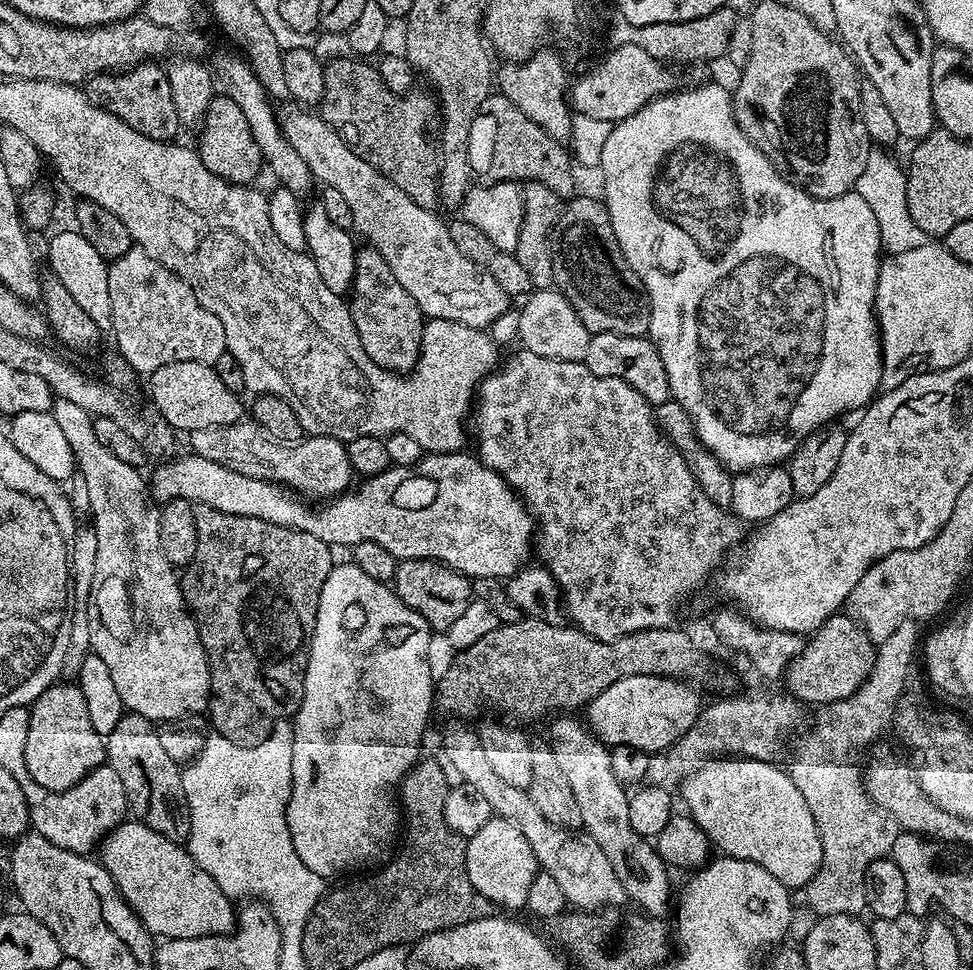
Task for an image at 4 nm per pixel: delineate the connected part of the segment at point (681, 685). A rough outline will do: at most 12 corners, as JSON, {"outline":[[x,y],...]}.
{"outline":[[670,676],[622,678],[586,705],[609,746],[660,754],[702,703]]}

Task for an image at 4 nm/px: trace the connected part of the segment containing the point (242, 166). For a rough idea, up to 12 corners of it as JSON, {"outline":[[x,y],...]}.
{"outline":[[213,95],[198,143],[218,178],[251,185],[264,155],[231,95]]}

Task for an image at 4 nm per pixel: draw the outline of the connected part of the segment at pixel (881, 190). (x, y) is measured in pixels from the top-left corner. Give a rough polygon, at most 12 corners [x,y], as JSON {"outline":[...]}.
{"outline":[[869,151],[854,191],[878,218],[880,246],[906,254],[930,243],[910,218],[905,169]]}

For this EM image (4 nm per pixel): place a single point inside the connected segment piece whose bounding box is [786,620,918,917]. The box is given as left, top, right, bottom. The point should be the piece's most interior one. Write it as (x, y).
(854, 830)

